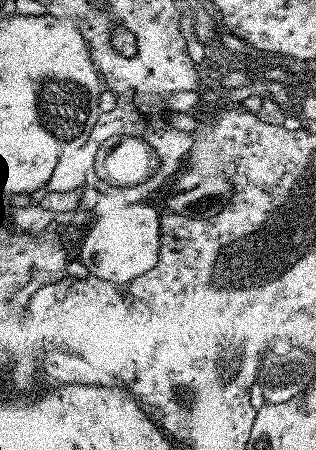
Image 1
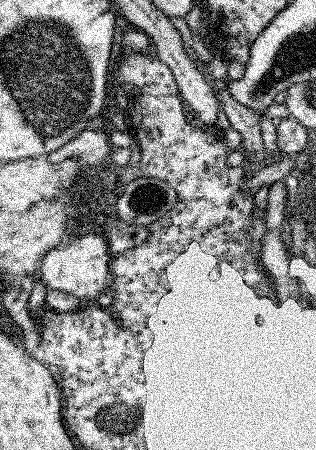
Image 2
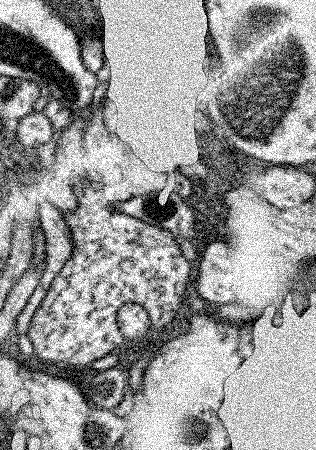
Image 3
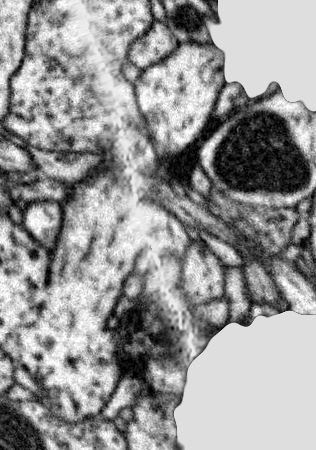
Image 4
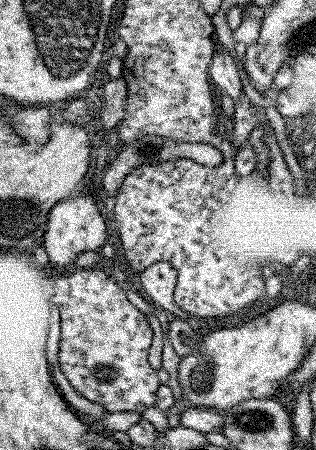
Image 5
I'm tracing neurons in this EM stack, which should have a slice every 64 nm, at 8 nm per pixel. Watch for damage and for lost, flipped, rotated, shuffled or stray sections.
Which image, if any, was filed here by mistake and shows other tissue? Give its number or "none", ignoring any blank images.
4

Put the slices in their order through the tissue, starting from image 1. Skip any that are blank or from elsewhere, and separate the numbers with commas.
1, 2, 3, 5

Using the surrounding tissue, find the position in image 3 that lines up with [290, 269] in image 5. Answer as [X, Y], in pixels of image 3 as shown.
[12, 314]

